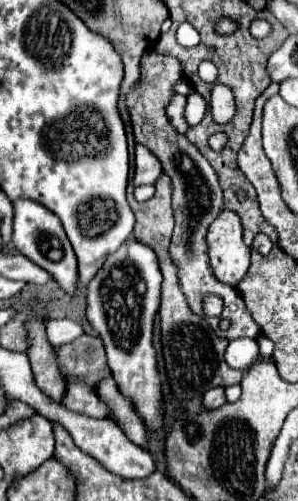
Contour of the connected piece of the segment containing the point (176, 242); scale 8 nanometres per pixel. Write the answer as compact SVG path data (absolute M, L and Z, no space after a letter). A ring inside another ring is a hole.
M150 50L142 56L140 70L142 70L140 82L128 94L128 110L130 110L136 142L144 144L162 162L164 172L172 180L172 208L174 208L176 226L174 226L174 234L172 234L168 252L178 268L178 284L186 296L188 306L198 316L202 316L202 298L206 294L218 294L224 300L222 318L228 318L232 322L232 326L228 330L220 330L220 326L218 326L220 318L208 318L210 328L218 336L222 336L226 340L236 340L242 336L256 338L260 334L260 326L252 320L252 314L248 312L242 296L238 294L236 288L218 282L216 276L212 274L210 264L208 264L206 232L208 232L208 226L212 224L212 220L220 214L220 210L224 210L224 198L222 198L222 188L218 184L218 176L216 176L214 168L208 164L208 160L200 154L200 150L186 138L186 134L176 132L176 128L172 128L172 124L166 116L168 100L172 100L172 96L176 94L174 84L184 78L184 68L182 68L180 60L176 60L172 56L162 56L162 54Z

